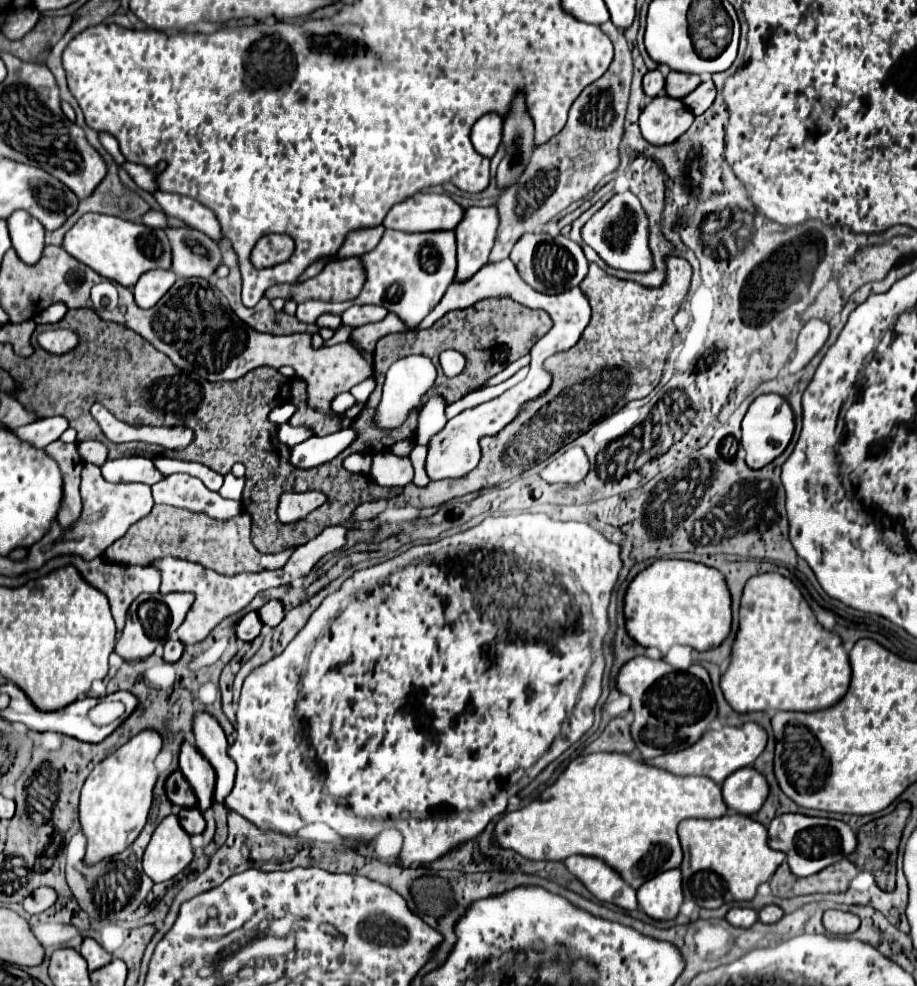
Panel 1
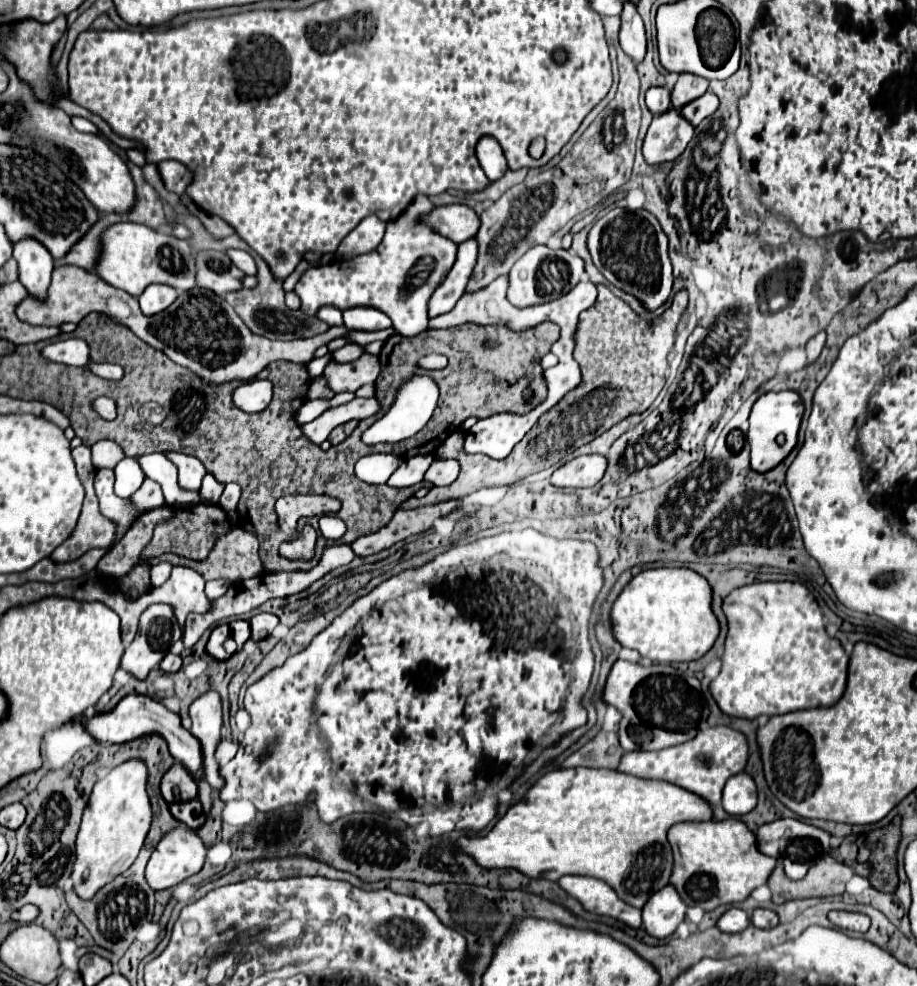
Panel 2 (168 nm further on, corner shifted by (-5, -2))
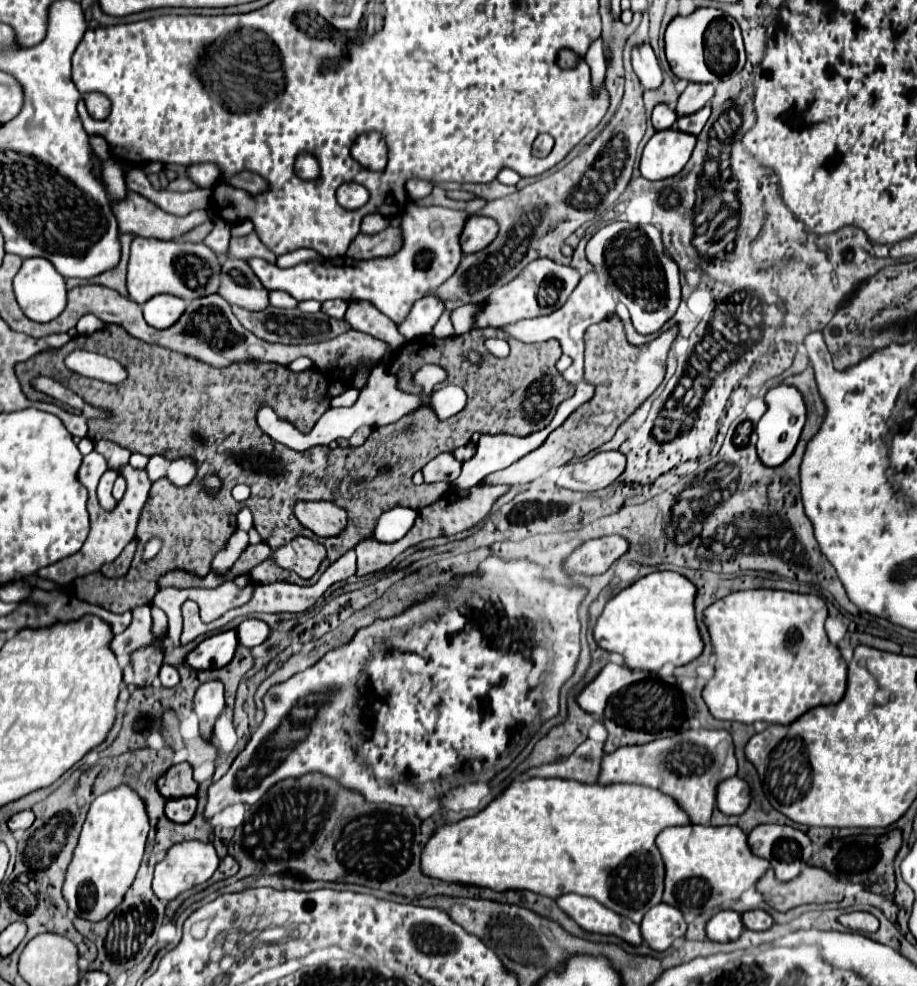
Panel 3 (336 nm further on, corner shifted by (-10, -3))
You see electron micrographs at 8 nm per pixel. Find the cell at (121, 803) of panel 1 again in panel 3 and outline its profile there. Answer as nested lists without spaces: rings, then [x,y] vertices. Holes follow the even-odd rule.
[[[123,784],[93,800],[63,882],[63,898],[75,916],[99,922],[123,902],[139,870],[147,834],[149,818],[145,804],[129,786]]]

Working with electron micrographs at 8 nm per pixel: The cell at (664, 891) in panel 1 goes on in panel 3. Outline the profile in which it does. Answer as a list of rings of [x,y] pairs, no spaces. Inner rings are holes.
[[[657,904],[651,908],[641,922],[641,936],[655,952],[665,952],[675,938],[685,936],[685,930],[687,924],[681,910],[667,904]]]

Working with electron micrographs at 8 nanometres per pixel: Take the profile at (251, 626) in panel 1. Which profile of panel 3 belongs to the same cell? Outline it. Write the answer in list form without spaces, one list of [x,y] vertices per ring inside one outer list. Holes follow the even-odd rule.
[[[225,630],[213,634],[199,642],[185,658],[185,662],[195,670],[209,670],[209,668],[223,668],[231,662],[239,642],[235,630]]]

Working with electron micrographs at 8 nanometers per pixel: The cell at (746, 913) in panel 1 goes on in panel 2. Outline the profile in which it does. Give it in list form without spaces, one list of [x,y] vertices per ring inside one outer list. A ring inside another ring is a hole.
[[[728,909],[720,919],[718,919],[718,927],[724,933],[740,933],[750,925],[750,917],[742,911],[742,909]]]

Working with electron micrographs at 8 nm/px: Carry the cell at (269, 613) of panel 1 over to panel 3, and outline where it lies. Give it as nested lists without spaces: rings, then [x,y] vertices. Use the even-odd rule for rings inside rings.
[[[243,620],[239,626],[237,626],[237,636],[239,636],[239,644],[247,644],[247,648],[253,648],[261,642],[267,640],[269,636],[269,626],[261,620]]]

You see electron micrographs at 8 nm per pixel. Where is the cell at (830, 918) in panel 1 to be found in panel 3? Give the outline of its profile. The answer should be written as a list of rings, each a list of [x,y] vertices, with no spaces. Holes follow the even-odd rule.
[[[847,912],[839,916],[839,922],[855,932],[875,932],[879,928],[879,920],[869,912]]]

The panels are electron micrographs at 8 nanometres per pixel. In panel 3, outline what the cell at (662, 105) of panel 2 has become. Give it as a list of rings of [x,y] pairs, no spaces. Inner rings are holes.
[[[659,104],[655,106],[653,114],[651,114],[651,120],[653,120],[653,128],[659,132],[659,130],[669,130],[669,128],[675,128],[675,120],[677,120],[677,114],[675,110],[671,110],[669,106],[665,104]]]

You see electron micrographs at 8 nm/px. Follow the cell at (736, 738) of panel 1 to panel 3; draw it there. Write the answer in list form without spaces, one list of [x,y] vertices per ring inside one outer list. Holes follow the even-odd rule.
[[[687,730],[687,732],[677,732],[677,736],[669,736],[663,740],[653,740],[641,746],[625,746],[617,748],[615,752],[603,756],[601,772],[599,772],[599,782],[601,786],[609,784],[621,784],[621,782],[631,782],[631,784],[641,784],[641,786],[651,786],[655,790],[661,790],[663,794],[671,796],[689,816],[689,824],[709,824],[711,812],[715,808],[715,790],[721,780],[735,776],[737,772],[737,760],[733,752],[733,740],[727,730]]]

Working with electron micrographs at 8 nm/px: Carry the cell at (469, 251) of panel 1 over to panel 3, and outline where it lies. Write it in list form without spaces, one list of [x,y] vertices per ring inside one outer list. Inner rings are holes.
[[[425,296],[417,300],[407,314],[407,320],[399,324],[399,332],[407,338],[413,340],[417,336],[427,336],[433,332],[435,322],[439,320],[443,312],[443,302],[435,296]]]

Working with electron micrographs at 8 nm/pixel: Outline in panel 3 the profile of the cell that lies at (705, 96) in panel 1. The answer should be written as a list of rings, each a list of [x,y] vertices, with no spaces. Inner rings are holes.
[[[705,106],[705,108],[701,108],[699,112],[695,112],[693,116],[681,116],[681,118],[677,120],[677,128],[679,128],[681,132],[685,132],[685,134],[699,136],[699,132],[703,130],[709,114],[711,114],[711,108]]]

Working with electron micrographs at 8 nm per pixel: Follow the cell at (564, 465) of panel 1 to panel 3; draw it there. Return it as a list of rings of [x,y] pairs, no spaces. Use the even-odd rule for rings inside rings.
[[[599,452],[585,462],[569,462],[557,480],[557,486],[567,490],[595,492],[613,484],[625,470],[621,452]]]

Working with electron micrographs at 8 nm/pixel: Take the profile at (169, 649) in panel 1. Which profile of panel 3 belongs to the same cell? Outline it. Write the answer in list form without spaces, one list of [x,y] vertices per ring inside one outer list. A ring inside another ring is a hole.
[[[163,664],[161,672],[159,672],[159,678],[161,678],[161,684],[163,684],[165,688],[173,688],[173,686],[179,682],[177,670],[175,670],[173,666],[169,666],[169,664]]]

